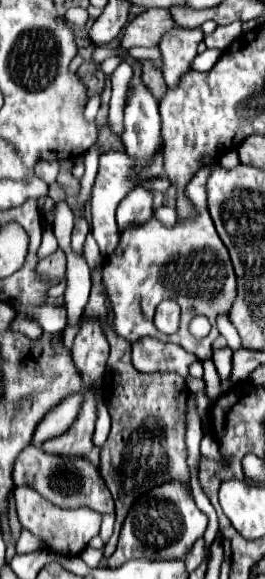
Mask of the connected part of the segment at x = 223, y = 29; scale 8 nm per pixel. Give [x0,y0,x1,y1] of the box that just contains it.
[205,22,241,50]

